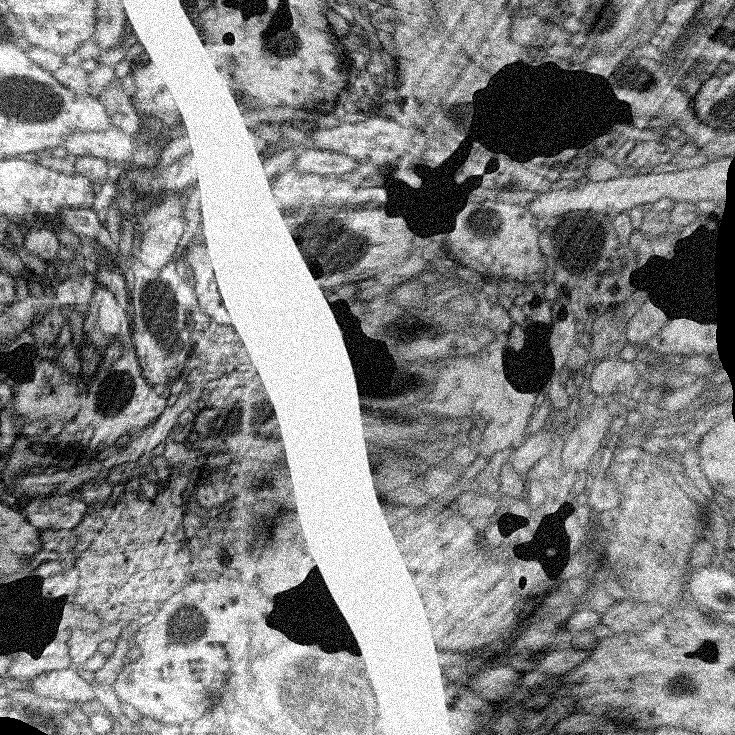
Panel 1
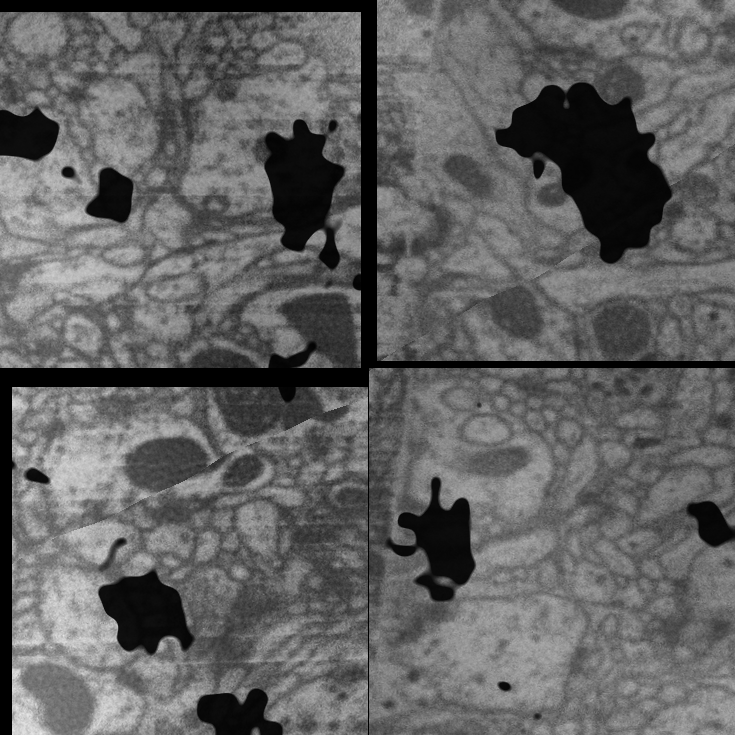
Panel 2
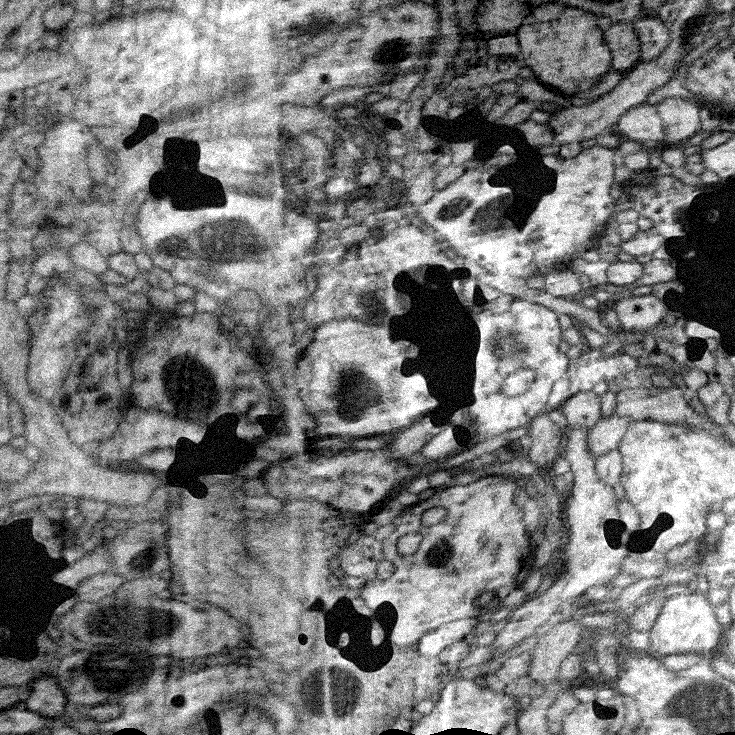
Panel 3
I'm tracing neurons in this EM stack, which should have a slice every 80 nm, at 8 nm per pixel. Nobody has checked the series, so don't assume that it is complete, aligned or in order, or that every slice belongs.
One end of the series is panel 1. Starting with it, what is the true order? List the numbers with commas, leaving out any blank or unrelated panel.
1, 2, 3

